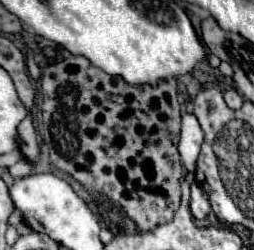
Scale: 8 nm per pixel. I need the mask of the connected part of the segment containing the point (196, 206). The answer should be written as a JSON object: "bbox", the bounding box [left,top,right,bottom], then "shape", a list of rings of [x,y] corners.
{"bbox":[190,184,212,220],"shape":[[[192,184],[192,198],[190,198],[190,212],[192,212],[192,216],[198,218],[198,220],[204,220],[210,210],[212,210],[210,208],[210,200],[204,194],[204,190],[198,184]]]}

